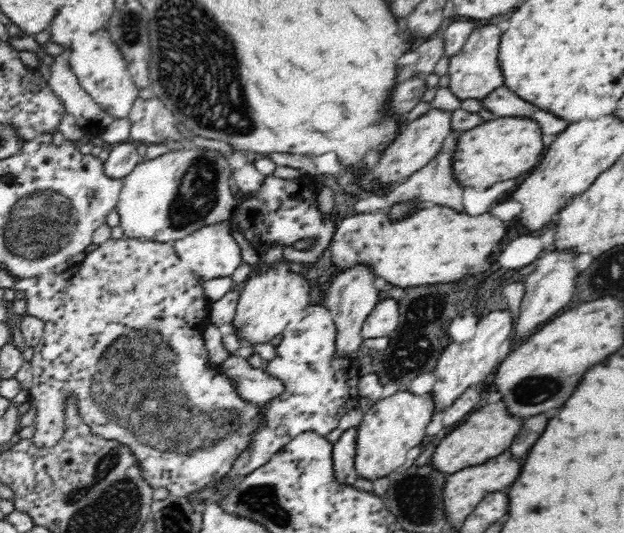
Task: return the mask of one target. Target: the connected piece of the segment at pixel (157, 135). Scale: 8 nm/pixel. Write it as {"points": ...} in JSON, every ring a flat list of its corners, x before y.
{"points":[[137,97,127,118,131,123,130,137,135,141,164,144,166,140,183,141,183,134,177,131,174,114,160,99]]}

